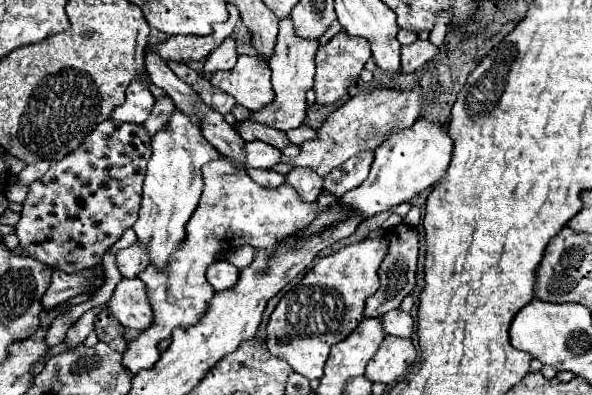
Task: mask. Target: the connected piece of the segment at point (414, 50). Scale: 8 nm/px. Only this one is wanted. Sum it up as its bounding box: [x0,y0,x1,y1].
[401,39,439,73]

